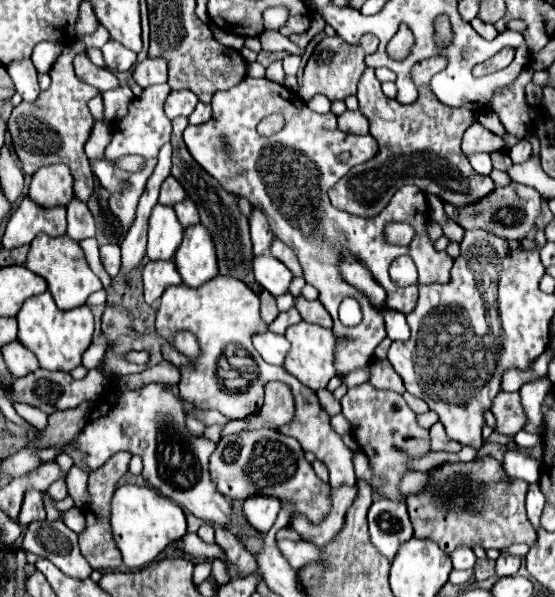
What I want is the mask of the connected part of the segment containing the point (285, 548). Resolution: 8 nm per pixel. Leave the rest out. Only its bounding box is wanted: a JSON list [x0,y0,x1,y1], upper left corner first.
[276,540,320,570]

